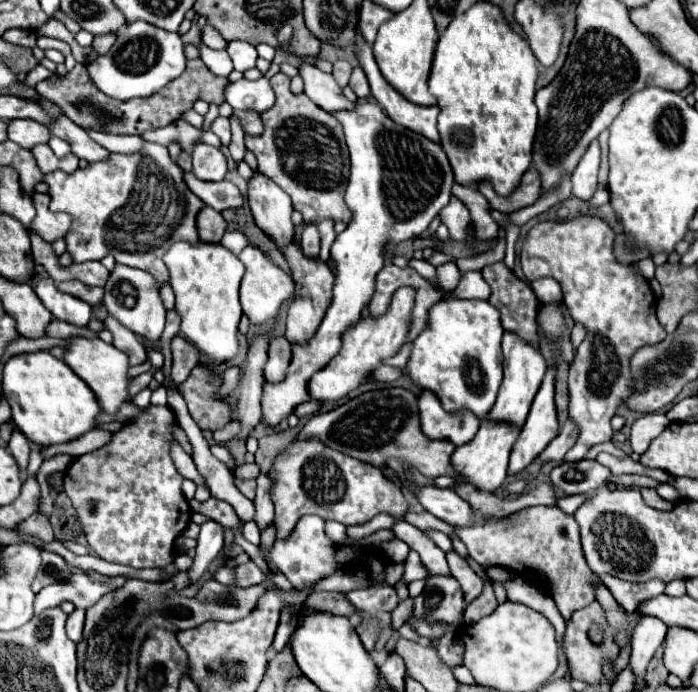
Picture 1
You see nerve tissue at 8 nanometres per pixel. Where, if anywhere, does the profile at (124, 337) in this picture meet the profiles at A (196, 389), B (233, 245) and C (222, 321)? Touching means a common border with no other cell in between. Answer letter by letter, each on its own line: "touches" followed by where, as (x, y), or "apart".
A: apart
B: apart
C: apart

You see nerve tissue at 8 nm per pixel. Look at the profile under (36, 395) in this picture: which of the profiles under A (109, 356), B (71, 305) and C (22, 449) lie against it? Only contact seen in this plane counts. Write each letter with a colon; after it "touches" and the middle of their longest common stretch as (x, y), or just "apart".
A: touches (83, 382)
B: apart
C: touches (23, 434)

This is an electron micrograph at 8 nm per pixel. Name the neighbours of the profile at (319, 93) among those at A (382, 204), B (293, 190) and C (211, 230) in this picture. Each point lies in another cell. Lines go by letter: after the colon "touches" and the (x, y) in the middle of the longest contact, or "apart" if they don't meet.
A: touches (345, 110)
B: touches (316, 103)
C: apart

